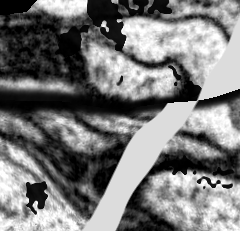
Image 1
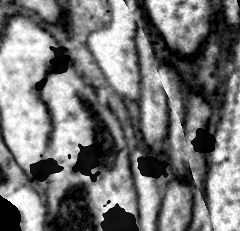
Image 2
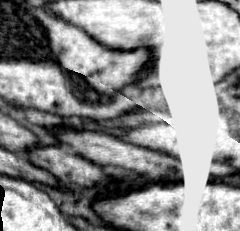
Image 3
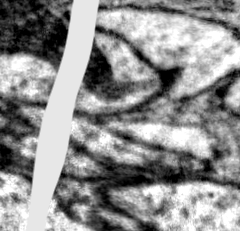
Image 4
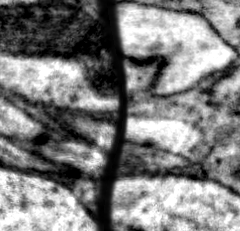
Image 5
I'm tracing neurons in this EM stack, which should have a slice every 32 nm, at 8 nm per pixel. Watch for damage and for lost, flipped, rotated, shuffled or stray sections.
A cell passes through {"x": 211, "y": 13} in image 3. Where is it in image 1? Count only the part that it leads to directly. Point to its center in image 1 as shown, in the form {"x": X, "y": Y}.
{"x": 206, "y": 57}

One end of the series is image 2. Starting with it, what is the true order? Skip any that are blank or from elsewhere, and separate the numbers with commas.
2, 1, 3, 5, 4

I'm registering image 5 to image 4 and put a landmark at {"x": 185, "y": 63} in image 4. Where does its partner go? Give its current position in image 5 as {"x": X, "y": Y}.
{"x": 161, "y": 59}

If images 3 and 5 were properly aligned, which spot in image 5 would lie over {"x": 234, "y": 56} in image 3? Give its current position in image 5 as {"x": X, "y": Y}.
{"x": 210, "y": 62}

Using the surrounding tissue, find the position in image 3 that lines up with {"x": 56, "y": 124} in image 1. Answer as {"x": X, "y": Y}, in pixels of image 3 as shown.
{"x": 67, "y": 166}

